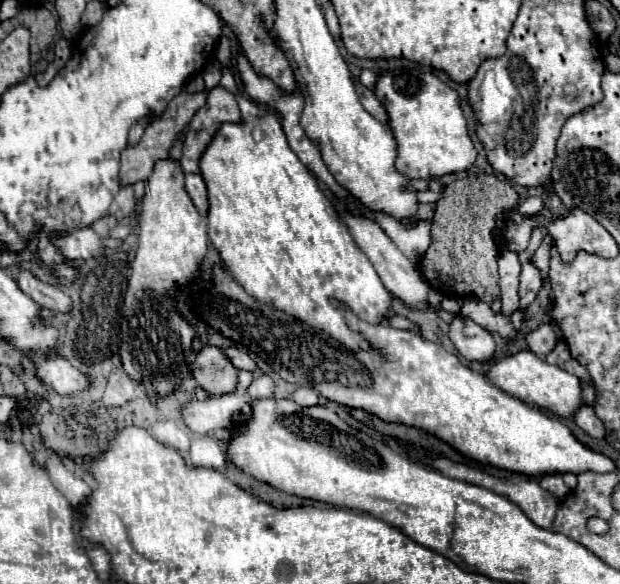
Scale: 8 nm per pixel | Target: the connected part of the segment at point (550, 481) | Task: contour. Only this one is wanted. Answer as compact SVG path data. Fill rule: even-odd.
M558 474L542 476L542 478L540 478L540 486L542 486L544 490L550 490L550 494L554 494L554 498L558 498L558 500L562 500L562 498L570 492L570 488L564 484L562 476L558 476Z

